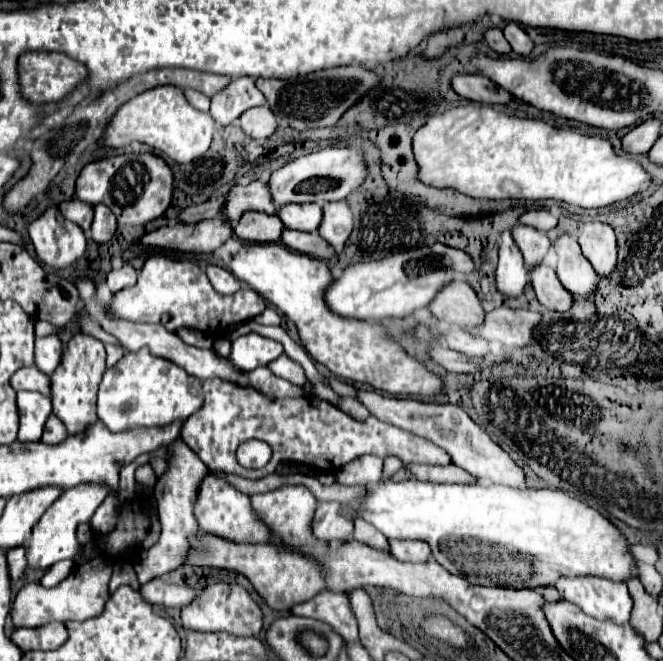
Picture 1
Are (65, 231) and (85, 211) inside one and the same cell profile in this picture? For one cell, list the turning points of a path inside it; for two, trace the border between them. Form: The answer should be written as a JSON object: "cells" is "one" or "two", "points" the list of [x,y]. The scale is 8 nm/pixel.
{"cells":"two","points":[[57,205],[66,220],[78,224],[88,234]]}

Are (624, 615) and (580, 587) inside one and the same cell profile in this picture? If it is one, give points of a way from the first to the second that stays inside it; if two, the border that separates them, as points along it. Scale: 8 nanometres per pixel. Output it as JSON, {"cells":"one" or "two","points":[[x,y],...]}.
{"cells":"one","points":[[592,599],[583,598]]}

